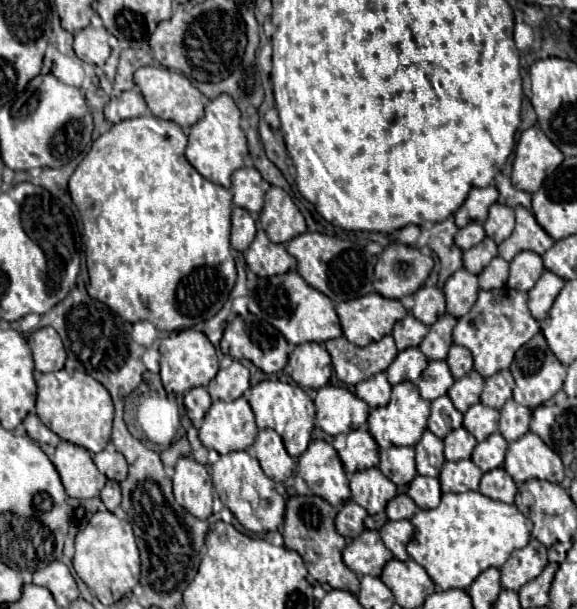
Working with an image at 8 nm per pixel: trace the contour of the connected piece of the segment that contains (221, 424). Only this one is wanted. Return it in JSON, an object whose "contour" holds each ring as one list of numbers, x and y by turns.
{"contour":[[244,397,236,401,214,401,200,427,200,441,220,455,248,449,256,439,254,413]]}

